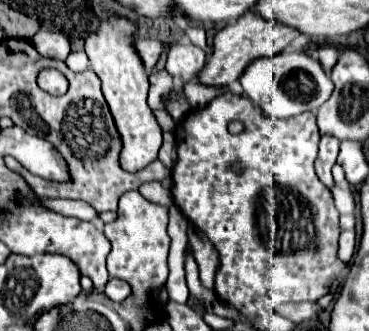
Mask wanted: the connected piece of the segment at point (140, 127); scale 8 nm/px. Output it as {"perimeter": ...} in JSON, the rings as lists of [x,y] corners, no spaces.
{"perimeter":[[[110,18],[108,22],[102,22],[98,26],[96,34],[90,34],[86,38],[86,54],[92,62],[94,72],[102,80],[102,94],[110,106],[110,112],[122,138],[120,166],[126,172],[140,172],[158,158],[158,150],[162,146],[162,130],[156,124],[150,106],[146,104],[148,78],[136,50],[132,50],[132,32],[134,24],[130,20]]]}

